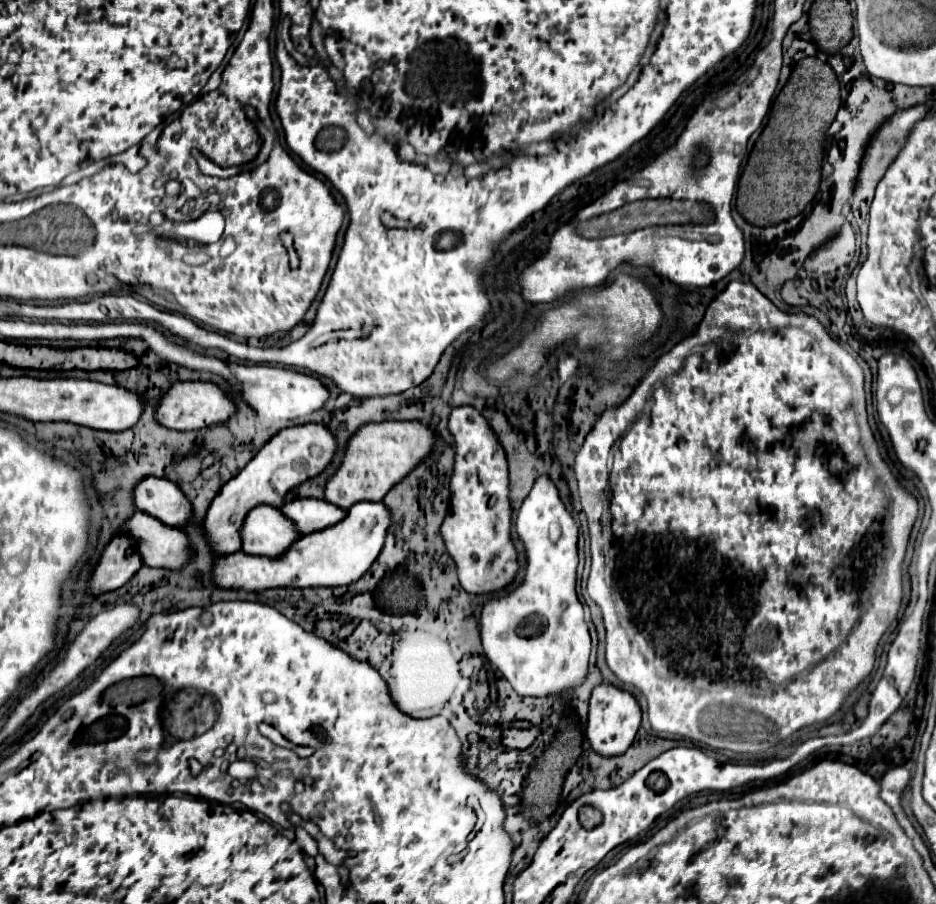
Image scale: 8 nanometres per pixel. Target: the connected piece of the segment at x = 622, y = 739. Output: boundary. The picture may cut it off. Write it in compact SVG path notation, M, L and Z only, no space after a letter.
M600 684L592 690L590 697L590 712L588 712L588 724L586 724L586 738L590 740L592 748L602 756L618 756L628 750L632 744L638 728L642 722L642 710L638 700L612 684Z

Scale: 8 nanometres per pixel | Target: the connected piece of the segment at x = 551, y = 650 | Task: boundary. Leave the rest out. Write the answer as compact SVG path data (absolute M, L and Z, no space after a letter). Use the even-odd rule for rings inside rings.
M540 476L526 496L518 518L516 532L526 550L526 574L520 588L494 596L482 606L480 616L480 636L486 658L496 666L502 676L512 684L520 696L550 696L562 694L570 688L576 688L584 682L588 674L588 656L590 656L590 632L584 622L584 610L576 596L576 566L578 566L578 526L564 508L556 486L548 476ZM526 620L540 620L540 632L518 636L516 628Z

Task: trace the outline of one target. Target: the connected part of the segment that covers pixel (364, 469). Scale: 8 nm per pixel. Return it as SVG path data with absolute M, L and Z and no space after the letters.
M368 422L348 440L340 468L324 486L324 500L348 510L362 500L380 502L434 446L432 430L422 422Z

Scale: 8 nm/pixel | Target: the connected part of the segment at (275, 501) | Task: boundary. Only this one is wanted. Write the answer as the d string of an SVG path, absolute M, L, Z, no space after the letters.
M304 424L278 432L270 442L264 444L264 448L246 464L246 468L236 478L222 486L220 494L216 494L216 498L212 500L202 526L204 534L210 540L212 552L218 556L238 552L242 548L240 526L244 516L248 514L248 508L254 508L258 504L280 508L286 492L306 482L308 478L318 476L330 464L334 452L336 440L332 432L322 424Z

